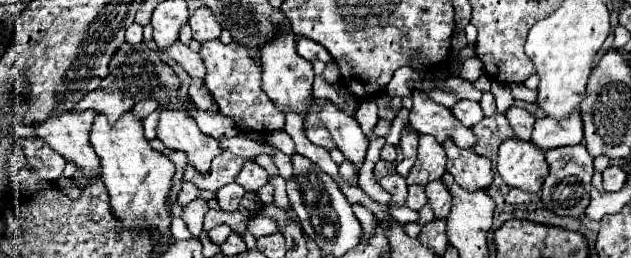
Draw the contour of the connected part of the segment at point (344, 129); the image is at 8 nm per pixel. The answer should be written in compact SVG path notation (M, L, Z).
M313 99L313 105L321 105L319 119L325 123L325 127L331 131L331 137L337 145L337 149L345 155L349 163L355 165L355 169L361 169L361 163L367 153L367 137L363 135L359 123L339 111L333 103L325 103L321 99Z

